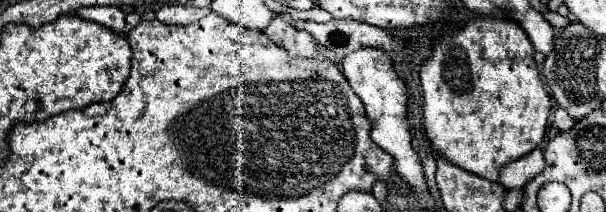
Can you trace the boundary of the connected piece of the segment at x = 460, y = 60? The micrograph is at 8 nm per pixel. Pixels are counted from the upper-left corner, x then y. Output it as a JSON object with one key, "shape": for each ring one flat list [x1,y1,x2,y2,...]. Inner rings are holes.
{"shape":[[479,17,463,25,453,35,445,35,433,45,433,53,421,69,423,87,423,127,433,153,449,163,485,177,499,181,503,165,527,155,541,145,551,111,551,97,539,79,537,63,533,59,533,45,525,31,511,19]]}

